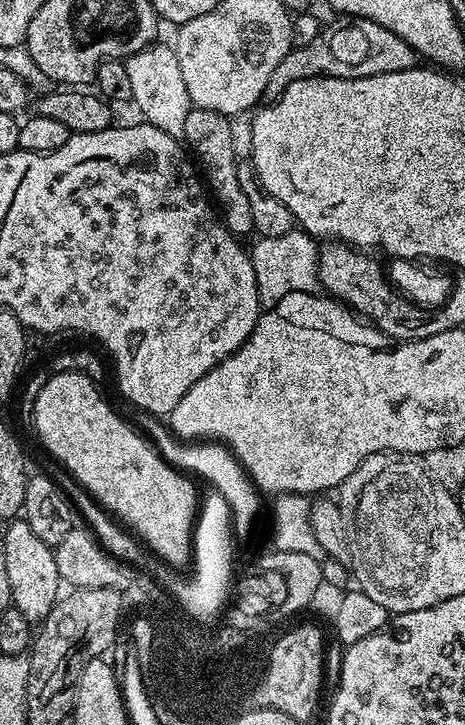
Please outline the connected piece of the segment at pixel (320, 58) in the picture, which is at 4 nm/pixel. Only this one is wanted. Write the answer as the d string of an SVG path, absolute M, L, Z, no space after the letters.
M359 18L344 23L348 24L340 24L337 28L330 29L329 32L328 29L321 31L320 36L314 38L314 42L309 42L306 46L290 49L286 54L286 58L282 62L278 62L274 74L270 74L270 82L264 91L265 97L269 101L277 100L286 90L286 86L290 86L290 82L298 82L302 78L333 76L334 78L350 78L353 80L354 78L366 78L383 72L401 72L407 68L417 67L418 57L416 51L406 42L402 42L402 38L398 38L398 34L386 30L386 26L378 26L378 22L370 22Z

